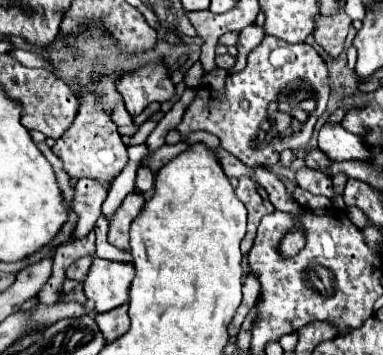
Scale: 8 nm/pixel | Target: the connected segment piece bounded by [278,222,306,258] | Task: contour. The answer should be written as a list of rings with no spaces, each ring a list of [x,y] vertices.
[[[298,222],[298,228],[292,230],[290,234],[286,234],[286,236],[280,240],[278,252],[280,252],[280,256],[284,256],[284,258],[292,258],[292,256],[296,256],[296,254],[304,248],[304,244],[306,244],[304,230],[302,230],[302,226],[300,226],[300,222]]]

